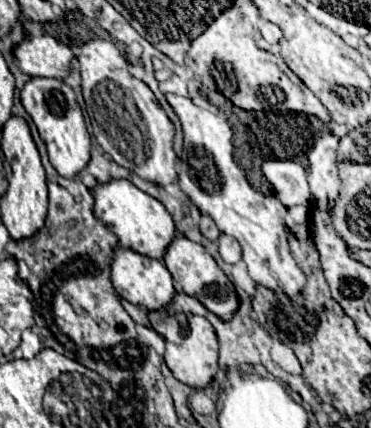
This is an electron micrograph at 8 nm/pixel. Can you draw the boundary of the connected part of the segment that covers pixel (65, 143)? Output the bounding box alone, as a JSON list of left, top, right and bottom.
[22,78,90,178]

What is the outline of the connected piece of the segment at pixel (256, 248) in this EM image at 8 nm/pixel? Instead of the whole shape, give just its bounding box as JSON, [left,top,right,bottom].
[166,94,306,296]

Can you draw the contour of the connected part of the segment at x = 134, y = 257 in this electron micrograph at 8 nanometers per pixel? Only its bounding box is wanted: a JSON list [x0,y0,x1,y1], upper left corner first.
[112,250,176,312]

